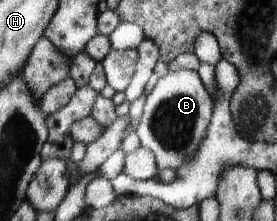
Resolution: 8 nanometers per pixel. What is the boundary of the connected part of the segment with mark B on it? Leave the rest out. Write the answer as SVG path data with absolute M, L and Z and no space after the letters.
M181 69L170 71L159 78L156 87L148 96L142 121L136 132L142 146L155 153L160 170L179 170L207 138L213 120L214 96L207 91L198 71Z

